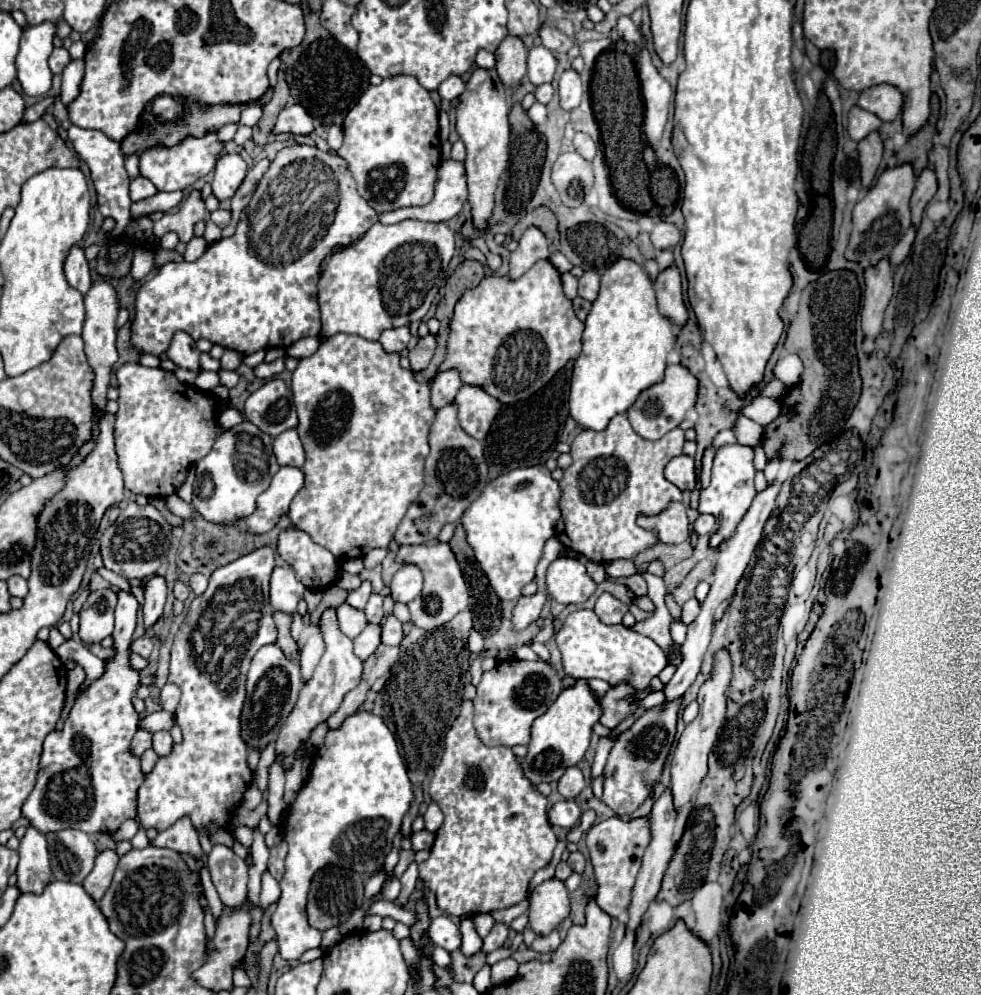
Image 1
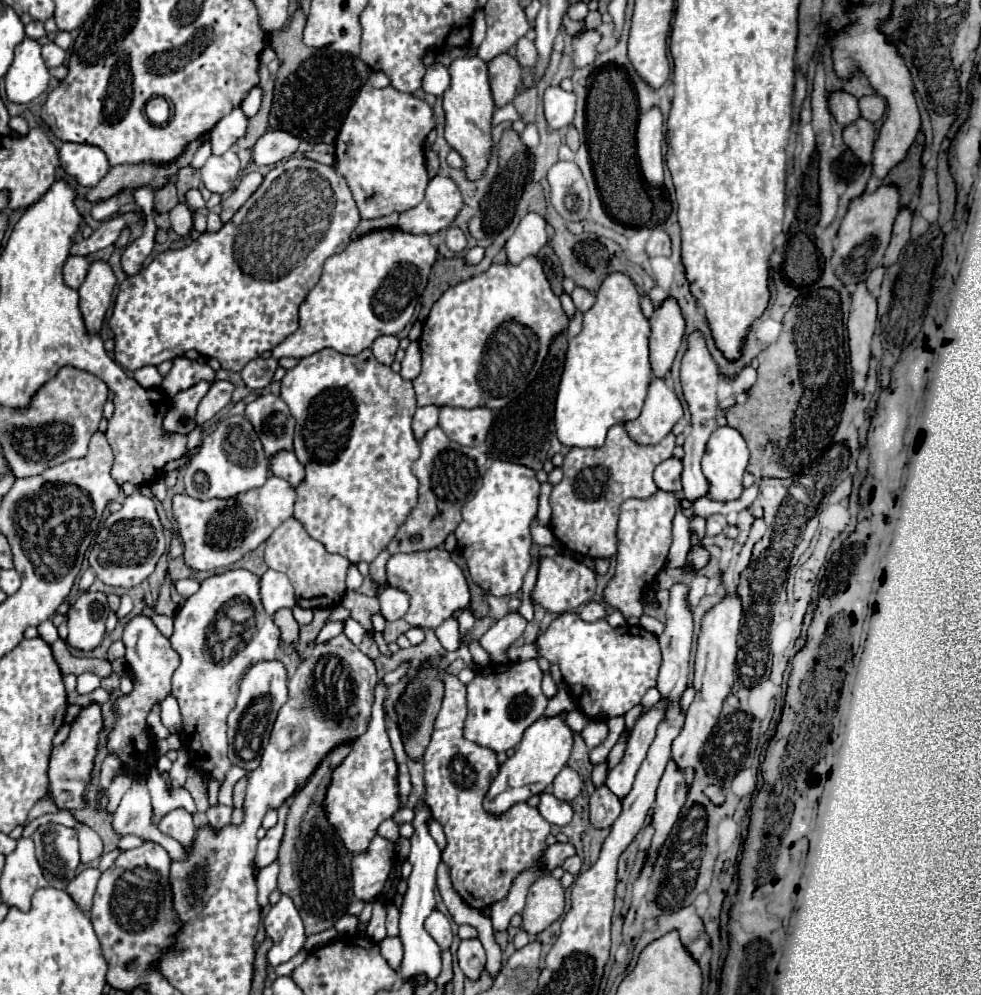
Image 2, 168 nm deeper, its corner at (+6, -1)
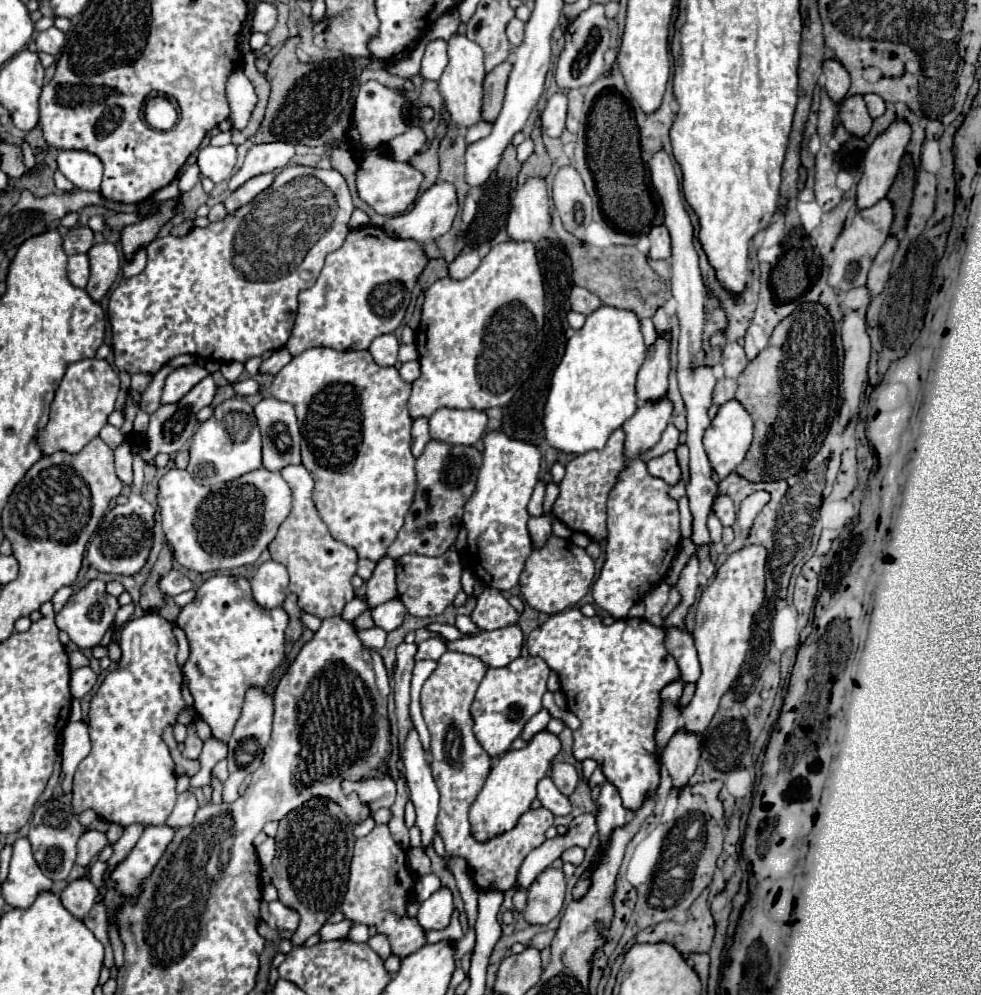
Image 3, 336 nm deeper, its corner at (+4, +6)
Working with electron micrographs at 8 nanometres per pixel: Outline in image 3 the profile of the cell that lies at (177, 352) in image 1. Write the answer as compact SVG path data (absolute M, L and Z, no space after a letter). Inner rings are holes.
M192 363L192 365L184 365L184 367L172 369L172 373L166 377L166 383L164 383L162 403L176 403L176 401L180 401L206 375L208 375L208 371L200 363Z

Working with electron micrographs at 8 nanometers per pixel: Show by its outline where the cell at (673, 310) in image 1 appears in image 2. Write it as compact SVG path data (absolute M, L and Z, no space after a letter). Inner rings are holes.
M668 298L650 318L650 366L654 378L666 378L680 342L686 334L686 324L676 300Z

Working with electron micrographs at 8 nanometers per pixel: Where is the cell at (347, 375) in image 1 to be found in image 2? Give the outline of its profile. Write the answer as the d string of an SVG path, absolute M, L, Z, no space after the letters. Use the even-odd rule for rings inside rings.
M324 348L286 370L280 380L280 398L288 404L296 420L294 454L306 470L306 478L296 490L294 518L300 520L306 532L322 542L328 552L340 554L354 564L372 562L388 548L396 530L418 502L418 480L412 474L412 464L420 456L418 442L410 428L416 410L412 382L392 372L390 366L380 364L372 350L348 356Z

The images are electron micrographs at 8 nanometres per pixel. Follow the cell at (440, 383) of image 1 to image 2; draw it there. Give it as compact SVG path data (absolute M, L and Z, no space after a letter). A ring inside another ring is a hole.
M424 406L418 408L412 420L412 430L414 430L414 438L416 442L420 442L426 434L426 430L432 430L438 424L438 408L436 406Z

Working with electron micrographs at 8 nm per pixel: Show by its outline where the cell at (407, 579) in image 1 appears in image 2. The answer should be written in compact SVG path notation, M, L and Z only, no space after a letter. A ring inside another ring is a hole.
M386 588L384 592L380 592L380 614L384 616L384 620L392 622L392 620L400 620L404 618L406 610L408 610L408 594L400 592L396 588Z

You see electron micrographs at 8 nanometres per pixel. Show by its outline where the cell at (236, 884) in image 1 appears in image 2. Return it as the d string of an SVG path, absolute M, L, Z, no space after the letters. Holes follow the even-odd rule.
M216 804L216 806L210 806L206 810L206 816L208 816L208 822L212 828L220 830L222 826L226 826L230 822L230 816L232 816L233 807L222 806L222 804Z

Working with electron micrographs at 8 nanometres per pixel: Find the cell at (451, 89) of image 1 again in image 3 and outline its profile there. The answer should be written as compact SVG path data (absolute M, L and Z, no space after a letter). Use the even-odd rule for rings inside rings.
M440 39L428 43L426 53L422 57L422 71L420 71L420 75L424 79L438 81L442 77L446 65L448 65L448 43L440 41Z

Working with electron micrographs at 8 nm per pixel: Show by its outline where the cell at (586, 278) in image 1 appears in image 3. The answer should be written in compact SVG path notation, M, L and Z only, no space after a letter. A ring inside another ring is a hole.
M572 287L572 293L570 293L570 305L574 311L578 313L584 313L584 315L590 315L592 311L596 311L602 301L592 295L588 289L582 289L582 287Z

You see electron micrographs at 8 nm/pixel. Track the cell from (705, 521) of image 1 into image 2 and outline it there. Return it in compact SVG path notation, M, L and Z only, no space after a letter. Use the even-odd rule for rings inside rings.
M714 514L714 516L710 516L708 522L706 522L706 536L718 536L726 526L728 526L726 516Z

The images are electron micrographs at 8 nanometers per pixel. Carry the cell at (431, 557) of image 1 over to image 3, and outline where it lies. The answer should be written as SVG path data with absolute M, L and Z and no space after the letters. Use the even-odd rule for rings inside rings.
M448 549L440 557L426 557L426 555L402 555L396 559L396 583L398 583L398 597L406 605L408 613L414 617L436 617L444 613L448 605L452 605L454 597L462 591L460 585L462 565L460 557L454 549Z

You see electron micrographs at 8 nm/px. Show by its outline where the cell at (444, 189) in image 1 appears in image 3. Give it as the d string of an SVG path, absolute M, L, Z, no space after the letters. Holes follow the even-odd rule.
M442 181L442 183L434 183L428 191L424 191L418 197L418 203L414 203L412 209L408 209L408 211L404 211L396 217L390 217L384 225L384 229L392 237L402 237L402 239L410 237L410 239L416 239L418 243L424 243L428 239L438 239L440 235L444 235L452 227L452 221L454 221L456 213L458 213L456 187L454 187L454 183Z

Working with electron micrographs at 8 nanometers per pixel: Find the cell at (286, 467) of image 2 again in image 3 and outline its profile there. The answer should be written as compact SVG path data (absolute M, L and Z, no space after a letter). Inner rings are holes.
M286 465L280 475L286 479L294 493L294 507L288 519L280 525L276 537L268 545L268 551L274 561L286 565L290 573L290 591L298 595L298 607L318 615L320 619L340 615L342 607L354 599L354 587L350 583L352 575L356 573L358 555L352 547L336 541L328 527L318 517L318 511L312 503L312 489L314 481L308 469L300 465Z

